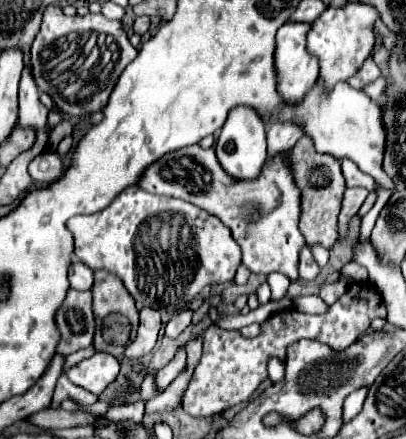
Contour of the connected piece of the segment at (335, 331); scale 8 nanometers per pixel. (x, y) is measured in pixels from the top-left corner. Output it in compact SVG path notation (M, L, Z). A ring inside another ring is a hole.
M363 281L353 283L345 291L345 295L341 295L329 307L325 315L305 315L297 309L275 313L271 319L263 323L263 333L255 339L243 339L239 331L225 331L211 325L203 331L203 357L195 367L195 373L189 381L189 389L183 395L183 411L187 411L193 417L209 417L241 401L247 401L251 393L257 389L257 385L267 377L267 359L271 355L283 361L285 349L301 337L319 339L321 343L327 343L331 349L341 351L349 347L353 341L357 341L357 337L361 337L371 327L373 319L385 315L387 311L381 301L381 295L369 281Z

